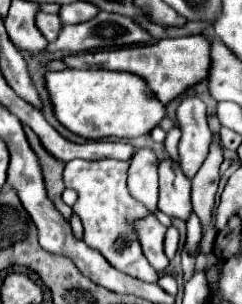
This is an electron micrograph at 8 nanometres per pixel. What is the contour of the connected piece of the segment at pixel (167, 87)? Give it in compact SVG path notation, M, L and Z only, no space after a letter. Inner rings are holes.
M189 35L189 37L175 37L175 39L161 39L153 45L139 45L139 47L123 47L115 51L95 51L95 53L79 53L69 55L63 59L67 67L73 69L111 69L111 71L129 71L147 81L153 89L157 99L167 105L189 87L201 83L209 77L211 67L211 45L205 35Z

